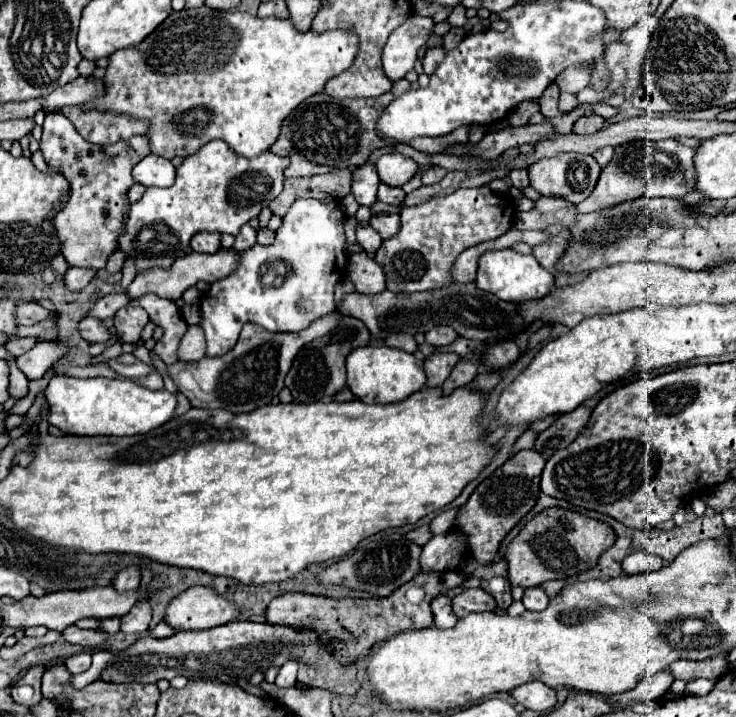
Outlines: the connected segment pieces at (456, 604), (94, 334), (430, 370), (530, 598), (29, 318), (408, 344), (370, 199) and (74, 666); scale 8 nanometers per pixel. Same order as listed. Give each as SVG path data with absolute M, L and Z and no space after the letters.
M468 588L452 598L452 608L458 618L464 618L472 612L494 612L496 600L482 588Z
M84 316L78 325L78 331L86 342L108 342L110 340L110 330L102 320L96 320L92 316Z
M432 354L432 356L428 356L424 360L424 372L428 378L426 386L428 388L442 386L458 360L460 360L458 354Z
M540 586L526 588L522 602L524 602L526 610L542 610L542 608L548 606L548 596L546 596L546 592Z
M26 302L26 304L16 306L16 324L18 326L32 326L32 324L46 320L48 316L50 316L50 312L46 308L42 308L40 304Z
M390 334L386 340L384 340L386 346L392 346L392 348L400 348L404 352L416 352L418 346L416 346L416 340L410 336L410 334Z
M366 162L352 172L352 194L356 202L362 206L372 206L376 202L378 184L380 184L380 178L372 162Z
M82 652L82 654L76 654L76 656L70 656L66 658L66 668L72 672L72 674L80 674L80 672L86 672L90 668L90 662L92 662L92 654L90 652Z

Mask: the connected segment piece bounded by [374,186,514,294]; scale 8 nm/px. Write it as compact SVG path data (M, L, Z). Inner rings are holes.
M488 186L462 188L450 196L432 198L420 206L404 208L400 212L402 228L396 236L382 242L374 260L386 274L386 286L392 292L422 292L436 290L450 280L450 268L456 256L480 242L494 240L512 228L514 208L512 204L494 194Z

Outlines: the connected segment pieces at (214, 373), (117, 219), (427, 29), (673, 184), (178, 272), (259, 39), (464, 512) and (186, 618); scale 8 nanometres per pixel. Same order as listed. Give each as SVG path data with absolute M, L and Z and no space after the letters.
M340 312L322 316L302 332L268 332L258 324L246 324L242 328L238 344L228 354L216 358L202 358L200 362L176 362L168 366L168 372L178 390L196 408L224 408L234 414L252 412L270 404L270 400L278 396L278 392L284 388L284 378L298 350L314 338L320 338L330 332L340 318Z
M60 112L46 114L42 128L44 128L44 132L42 132L42 140L40 140L40 152L42 152L48 168L56 168L62 176L66 176L66 180L72 186L72 196L70 196L68 204L54 216L54 228L56 228L56 236L60 236L62 254L70 266L100 270L106 266L110 254L116 250L116 240L118 240L120 232L124 232L124 224L126 224L128 208L130 208L128 190L134 184L132 168L144 156L150 154L148 138L146 136L132 136L130 140L120 140L116 144L96 146L96 144L86 142L76 132L76 128L70 124L70 120L64 118Z
M412 14L400 28L396 28L382 52L384 72L390 80L404 78L416 62L416 54L420 46L426 44L430 34L434 32L434 20Z
M636 140L622 146L616 146L612 162L602 168L594 192L574 208L578 212L594 212L606 206L614 206L638 196L670 196L682 198L688 192L696 190L696 168L694 168L696 150L680 144L678 140L660 140L646 142Z
M220 248L214 254L186 254L180 260L174 260L172 268L152 268L152 272L138 272L134 282L128 286L128 294L132 300L152 292L158 294L160 298L168 298L168 300L178 300L190 286L194 286L196 282L204 280L204 282L216 282L224 276L232 274L232 268L236 268L236 256L240 256L240 252L236 250L224 250Z
M208 6L186 8L180 12L172 12L138 46L114 52L104 76L104 98L88 102L86 106L112 110L116 114L128 114L132 118L152 122L148 132L152 154L164 156L168 160L174 156L186 158L216 138L226 140L236 154L254 158L276 142L286 116L302 100L310 98L312 94L324 92L326 82L348 70L356 54L356 32L300 32L294 28L290 18L258 18L240 10L220 12Z
M520 450L502 468L478 484L456 514L456 528L468 536L468 550L480 564L492 564L506 534L534 508L540 496L540 474L546 460L536 450Z
M192 586L178 594L166 610L166 622L176 630L208 630L238 620L240 610L210 586Z

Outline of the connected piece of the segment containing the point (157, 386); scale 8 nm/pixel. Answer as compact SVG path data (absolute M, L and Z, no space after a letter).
M156 370L150 372L150 374L144 376L144 378L134 378L134 382L140 384L140 386L146 386L146 388L150 388L150 390L162 390L162 388L164 388L162 376L160 376Z

